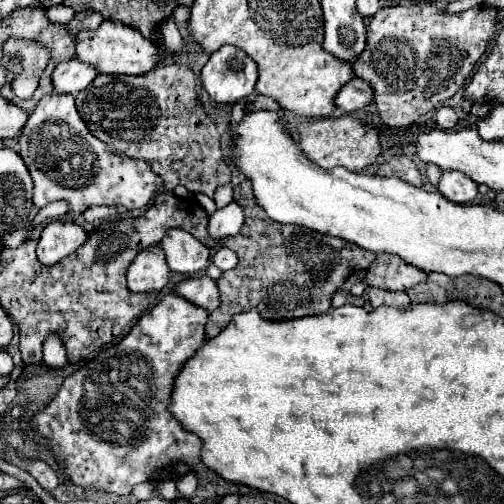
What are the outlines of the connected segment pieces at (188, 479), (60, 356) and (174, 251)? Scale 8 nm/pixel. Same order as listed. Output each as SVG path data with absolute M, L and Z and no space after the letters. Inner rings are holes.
M186 475L186 477L182 477L182 479L178 479L178 493L182 495L182 497L186 497L186 499L190 499L192 495L194 495L194 491L196 491L196 487L198 487L198 481L196 481L196 477L194 475Z
M48 337L44 341L44 363L52 369L62 369L68 365L66 351L64 351L62 341L58 337Z
M170 229L162 239L162 249L166 253L166 263L174 273L198 275L208 267L208 247L184 229Z

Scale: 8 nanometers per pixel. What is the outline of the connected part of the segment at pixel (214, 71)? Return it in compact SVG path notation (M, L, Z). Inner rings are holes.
M224 45L210 55L200 79L212 101L234 105L254 91L258 73L256 63L244 51Z

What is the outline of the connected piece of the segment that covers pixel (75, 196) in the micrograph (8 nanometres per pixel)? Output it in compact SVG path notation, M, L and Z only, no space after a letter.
M50 93L42 97L30 113L18 145L18 153L34 179L34 205L46 207L54 201L66 201L70 205L66 217L72 221L92 205L142 209L152 201L152 195L162 189L162 179L152 173L146 161L114 153L88 131L76 111L72 95Z

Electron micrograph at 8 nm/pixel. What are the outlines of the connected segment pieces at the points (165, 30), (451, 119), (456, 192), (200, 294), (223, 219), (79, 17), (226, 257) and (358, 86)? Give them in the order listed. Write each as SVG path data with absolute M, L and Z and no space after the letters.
M168 17L168 19L160 25L160 29L162 29L162 41L164 41L166 49L172 51L174 55L182 55L182 51L184 51L184 41L182 41L182 35L180 35L176 23L172 21L172 17Z
M440 107L440 109L436 109L434 121L436 121L436 125L440 129L454 129L458 117L456 117L456 113L454 113L452 107Z
M444 171L438 183L438 191L454 203L466 203L478 195L478 183L460 171Z
M202 275L202 277L196 277L196 279L186 279L186 281L180 281L174 289L172 289L174 295L206 309L206 311L214 311L218 305L220 305L220 297L218 297L218 287L216 287L216 281L212 281L210 277Z
M234 201L222 209L216 209L214 215L210 215L210 223L208 223L208 233L214 239L222 239L222 237L230 237L236 235L240 231L244 223L244 211L242 207Z
M80 11L80 13L76 13L76 17L68 24L68 32L70 35L74 35L78 31L94 30L98 28L102 21L104 21L104 17L100 13Z
M220 247L214 257L212 257L212 263L220 269L220 271L228 271L228 269L234 269L238 259L236 259L236 253L232 249L226 249L226 247Z
M354 77L354 81L348 81L340 93L336 95L334 103L338 109L342 109L344 113L352 113L358 111L362 107L366 107L370 101L374 99L374 91L370 87L370 83Z

